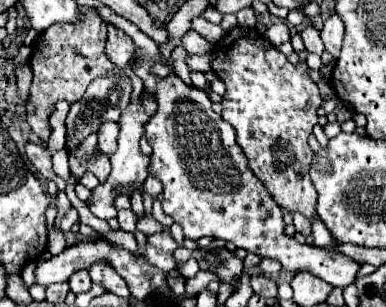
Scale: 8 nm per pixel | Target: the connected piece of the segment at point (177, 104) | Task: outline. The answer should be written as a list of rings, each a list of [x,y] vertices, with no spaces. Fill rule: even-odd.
[[[136,29],[136,33],[128,33],[128,35],[132,37],[132,41],[136,45],[134,71],[144,81],[146,91],[156,93],[158,111],[144,125],[144,135],[152,143],[152,149],[154,149],[150,175],[160,179],[164,185],[164,207],[162,207],[164,213],[170,215],[176,223],[180,223],[184,229],[184,235],[190,237],[192,241],[198,241],[200,237],[218,237],[218,239],[234,243],[236,247],[246,249],[248,253],[276,259],[288,271],[296,271],[296,273],[310,271],[334,287],[352,285],[356,281],[356,273],[360,269],[360,265],[356,261],[350,261],[350,257],[330,251],[330,249],[300,245],[294,237],[284,235],[282,207],[278,207],[278,203],[270,197],[266,187],[254,177],[254,173],[250,173],[246,157],[244,157],[242,149],[238,149],[234,129],[220,115],[216,115],[212,111],[212,101],[208,99],[208,93],[202,89],[196,89],[196,87],[188,87],[178,75],[170,75],[166,79],[154,77],[150,73],[150,69],[152,69],[154,61],[160,61],[158,45],[148,35],[144,35],[140,29]]]

